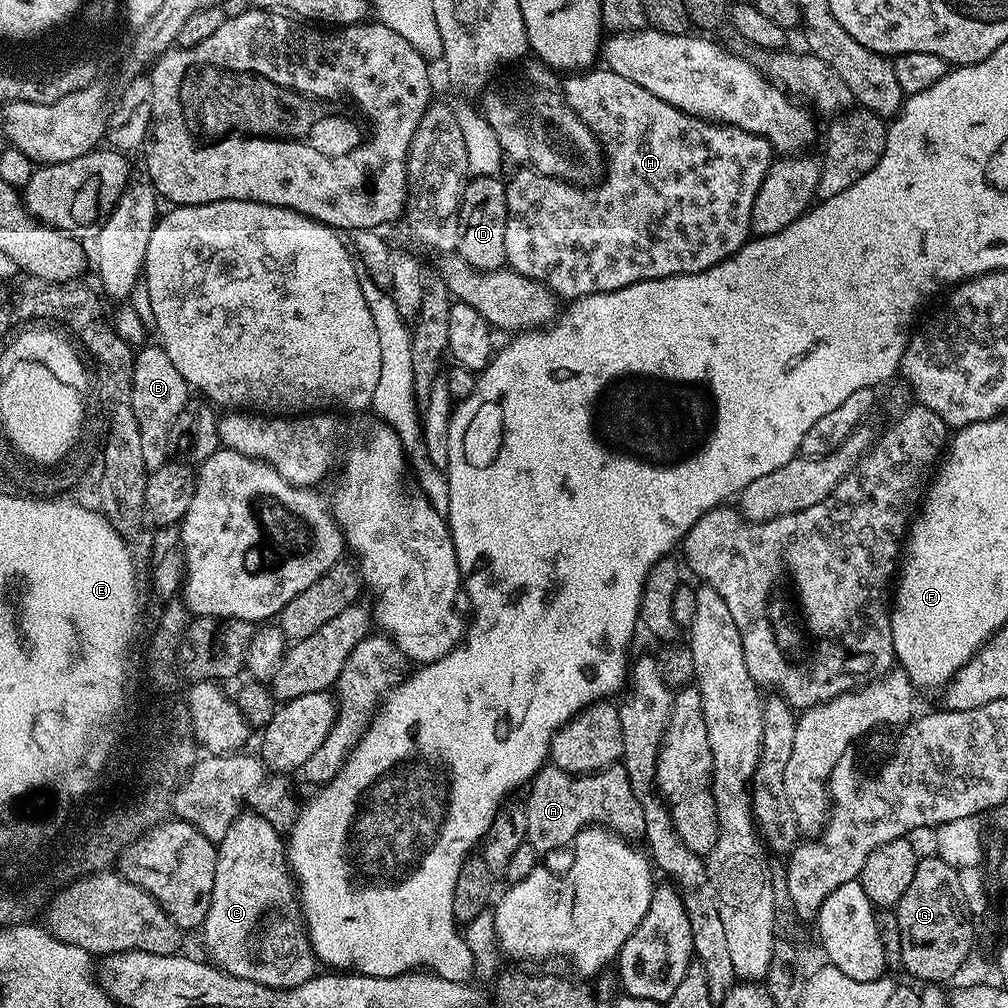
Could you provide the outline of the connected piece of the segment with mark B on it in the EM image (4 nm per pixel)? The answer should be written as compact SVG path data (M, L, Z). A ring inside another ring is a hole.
M163 346L141 347L135 353L132 370L132 404L130 413L136 419L138 439L142 442L142 460L149 469L161 468L169 459L170 445L168 435L182 409L190 403L190 389L187 382L178 374L178 366L170 362ZM141 351L141 352L140 352Z

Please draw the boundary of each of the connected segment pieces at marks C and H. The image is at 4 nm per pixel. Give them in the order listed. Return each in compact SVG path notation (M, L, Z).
M251 810L241 811L233 820L218 842L214 894L202 925L202 933L204 944L208 947L207 955L217 968L267 988L293 988L317 975L318 961L308 940L304 909L288 867L286 844L276 832L279 832L277 825Z
M603 66L569 75L563 81L562 99L600 141L606 161L606 171L595 186L581 186L557 176L545 176L544 173L527 166L521 167L519 169L521 172L513 174L512 181L509 179L506 184L506 210L508 211L506 264L513 272L546 285L551 292L556 293L557 297L564 299L565 296L565 301L571 302L580 299L581 296L589 296L595 292L613 292L647 280L657 280L667 276L689 276L720 263L748 243L752 232L750 214L754 208L754 198L758 198L758 186L762 186L762 178L766 178L766 170L774 159L772 143L766 138L755 136L729 124L717 124L710 120L701 120L699 116L690 116L662 102L662 98L650 94L650 90L638 86L638 82L630 82L630 78L622 78L622 74L614 74Z

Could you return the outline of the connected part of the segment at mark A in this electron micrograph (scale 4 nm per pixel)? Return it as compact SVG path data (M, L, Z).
M545 766L532 777L527 792L528 804L524 813L528 819L528 840L540 854L556 852L567 844L569 847L577 834L593 826L607 828L609 832L617 833L629 842L639 841L646 830L646 814L642 802L636 797L628 772L622 766L603 768L601 772L592 772L588 776L572 776L555 766Z

